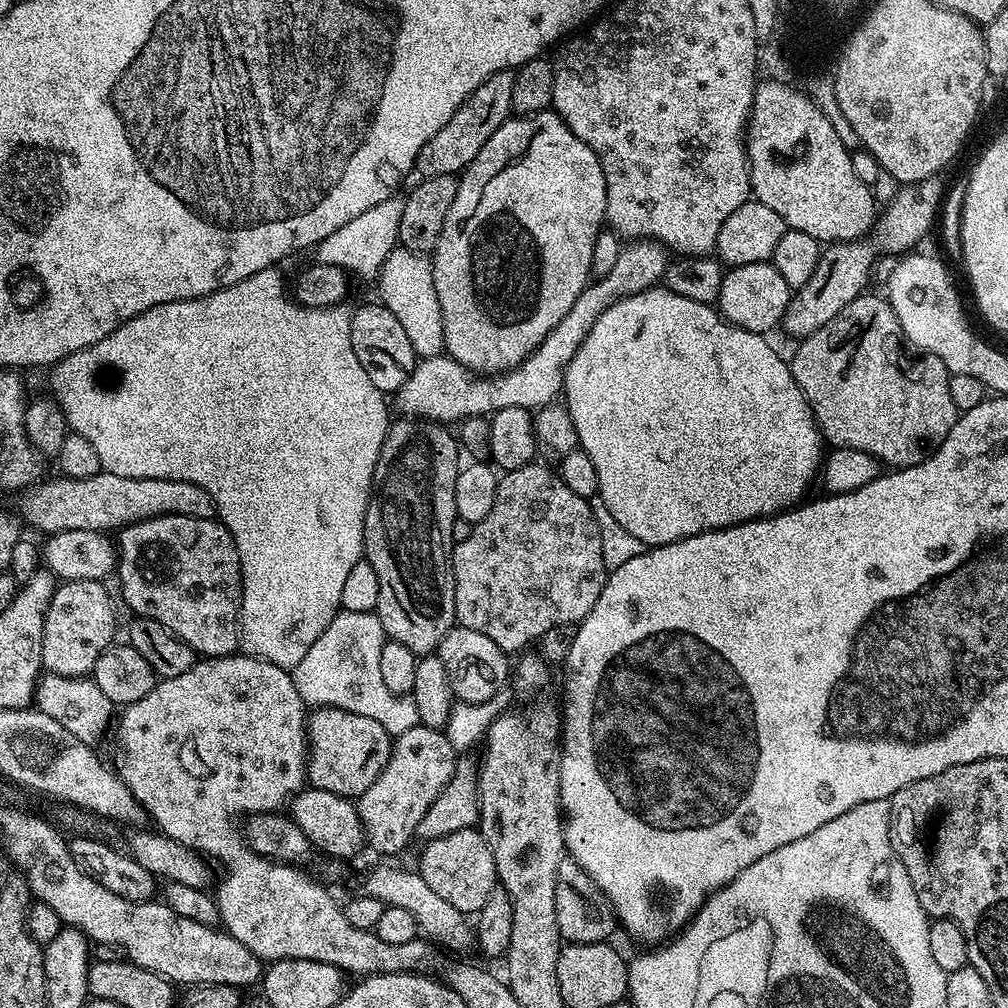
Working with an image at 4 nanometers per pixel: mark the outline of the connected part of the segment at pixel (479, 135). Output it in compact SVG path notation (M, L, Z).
M510 68L490 74L490 78L486 78L482 86L478 86L478 90L474 90L474 94L470 94L470 98L466 98L462 106L458 106L450 122L446 122L446 126L442 126L442 130L438 130L438 134L434 134L434 138L430 138L426 146L422 146L422 150L416 155L415 171L420 171L419 175L424 178L463 173L468 164L474 162L478 150L482 150L482 146L490 142L490 134L494 134L494 130L501 128L513 115L515 77L515 71Z

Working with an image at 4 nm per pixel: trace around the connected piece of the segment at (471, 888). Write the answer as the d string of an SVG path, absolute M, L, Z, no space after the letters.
M476 828L458 830L454 834L446 834L437 840L429 840L420 852L418 871L426 878L426 886L435 890L439 896L454 910L465 914L475 914L490 898L490 890L497 884L496 867L490 846Z

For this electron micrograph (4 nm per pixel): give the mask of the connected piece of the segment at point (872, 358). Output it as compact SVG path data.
M883 295L854 298L826 326L814 330L814 334L803 337L797 344L800 345L796 353L790 356L792 377L808 399L821 437L827 443L829 440L832 448L866 450L881 465L899 470L933 456L946 434L950 434L958 413L950 398L948 368L942 358L905 341L902 326Z

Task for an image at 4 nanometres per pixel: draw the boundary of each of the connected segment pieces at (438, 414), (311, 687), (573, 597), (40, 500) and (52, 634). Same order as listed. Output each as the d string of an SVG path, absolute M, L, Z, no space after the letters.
M651 241L632 242L621 247L618 262L612 269L605 276L593 279L588 287L582 290L582 294L578 294L578 302L574 302L574 306L570 306L570 314L566 314L566 318L562 318L562 322L558 322L558 326L554 326L554 330L550 330L550 334L546 334L543 342L517 368L512 368L503 374L491 375L489 378L474 378L473 373L463 368L447 354L425 356L417 363L410 378L406 378L406 382L402 382L402 386L394 393L394 404L396 400L397 406L404 411L401 413L405 417L430 420L445 426L452 426L455 420L456 424L472 417L487 417L498 410L506 410L506 406L522 406L529 410L547 408L563 393L566 370L572 359L578 354L578 350L584 339L590 334L590 330L594 330L594 322L598 322L598 318L602 318L602 314L606 314L606 310L610 306L631 296L647 292L648 289L657 287L663 281L666 267L664 255L666 255L665 249Z
M337 611L336 616L322 630L318 642L310 646L306 658L298 662L290 671L294 690L298 690L298 698L304 700L305 705L317 708L341 708L350 710L350 714L362 714L365 718L374 718L374 722L381 724L388 731L389 736L395 738L406 734L406 730L420 724L418 710L408 696L395 696L386 690L382 682L382 673L378 667L378 658L382 658L382 646L386 643L384 627L375 612L346 612Z
M533 462L533 463L531 463L531 464L527 464L527 465L526 465L526 466L522 466L522 467L521 467L521 468L519 468L519 469L518 469L518 470L510 470L510 471L509 471L509 472L505 472L505 473L503 473L503 475L501 475L501 476L500 476L500 477L499 477L499 479L498 479L498 490L497 490L497 491L496 491L496 497L495 497L495 498L494 498L494 507L493 507L493 508L491 508L491 510L490 510L490 514L486 514L486 518L482 518L482 522L478 522L478 523L477 523L477 524L473 524L473 525L472 525L472 529L471 529L471 530L470 530L470 538L466 538L466 542L458 542L458 543L457 543L457 544L455 544L455 545L454 545L454 547L453 547L453 549L452 549L452 573L453 573L453 574L454 574L454 610L455 610L455 611L456 611L456 624L457 624L457 625L459 625L459 627L462 627L462 628L465 628L465 629L466 629L466 630L478 630L478 634L486 634L486 638L490 638L490 642L494 642L494 643L495 643L495 644L496 644L496 645L497 645L497 646L498 646L498 647L499 647L499 648L501 648L501 649L502 649L502 651L503 651L503 652L504 652L504 653L505 653L505 654L513 654L513 653L512 653L512 652L516 652L516 651L517 651L517 652L516 652L516 653L519 653L519 652L520 652L520 651L521 651L521 650L524 650L524 649L520 649L520 650L519 650L519 648L524 648L524 647L526 647L526 646L527 646L527 644L532 644L532 645L535 645L535 644L536 644L536 643L537 643L537 641L539 641L539 639L540 639L540 637L542 637L542 636L544 636L544 635L546 635L546 633L548 633L548 632L549 632L549 631L550 631L550 630L554 630L554 626L566 626L566 625L567 625L567 624L574 624L574 625L579 625L579 623L580 623L580 621L581 621L581 620L584 620L584 619L585 619L585 618L586 618L586 614L590 614L590 610L594 610L594 602L598 602L598 594L602 594L602 586L606 586L606 582L607 582L607 581L608 581L608 573L609 573L609 571L608 571L608 569L607 569L607 568L606 568L606 566L605 566L605 565L604 565L604 564L603 564L603 560L602 560L602 549L601 549L601 535L600 535L600 533L599 533L599 528L598 528L598 522L596 522L596 521L595 521L595 518L594 518L594 513L593 513L593 511L592 511L592 510L591 510L591 507L590 507L590 506L589 506L589 505L588 505L588 501L587 501L587 499L585 499L585 497L582 497L582 496L579 496L579 495L578 495L578 494L574 494L574 490L570 490L570 486L566 486L566 482L562 482L562 478L561 478L561 477L560 477L560 475L558 475L558 474L557 474L557 473L556 473L556 472L555 472L555 471L553 471L553 469L552 469L552 472L551 472L551 470L550 470L550 469L548 469L548 468L547 468L547 466L546 466L546 465L544 465L544 464L540 464L540 463L541 463L541 462Z
M101 471L94 478L85 480L48 480L45 484L33 483L25 487L20 496L20 516L32 528L37 528L43 534L65 532L66 530L94 530L105 534L121 528L129 528L150 518L159 516L185 516L186 518L202 518L210 520L216 516L214 498L202 490L202 486L194 486L194 482L178 482L162 478L118 478L118 474Z
M65 580L52 595L44 619L42 658L44 668L59 676L84 678L95 669L98 658L113 647L116 636L116 608L107 583L98 580Z

